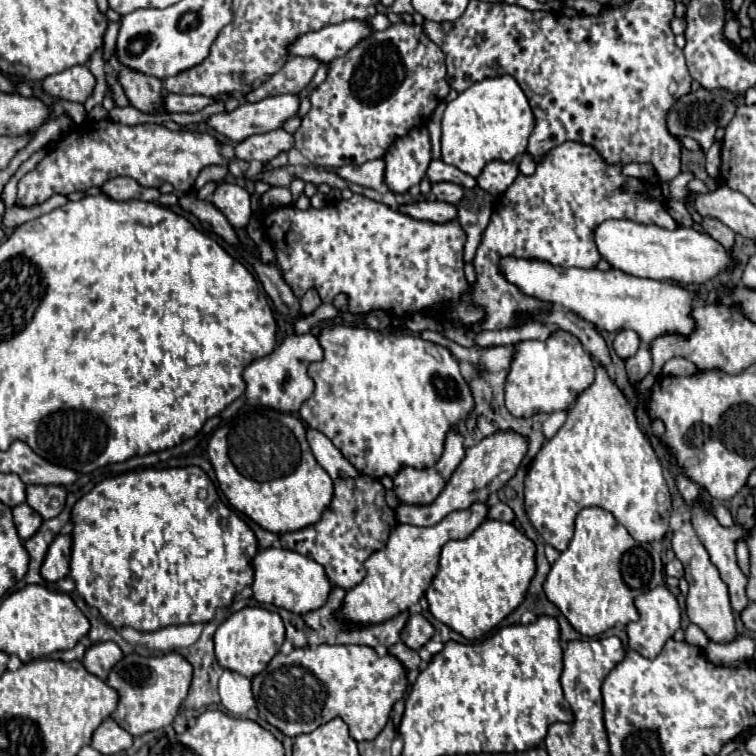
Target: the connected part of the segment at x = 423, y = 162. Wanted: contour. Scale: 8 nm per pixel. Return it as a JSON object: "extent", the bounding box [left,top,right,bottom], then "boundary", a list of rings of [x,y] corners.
{"extent":[385,127,431,193],"boundary":[[[427,127],[411,129],[385,153],[385,183],[395,193],[405,193],[413,185],[419,185],[431,159],[431,139]]]}

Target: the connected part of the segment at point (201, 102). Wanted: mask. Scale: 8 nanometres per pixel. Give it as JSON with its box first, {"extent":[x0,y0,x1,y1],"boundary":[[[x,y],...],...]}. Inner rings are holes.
{"extent":[165,95,215,113],"boundary":[[[165,95],[165,109],[169,113],[197,113],[203,107],[215,103],[213,97],[201,97],[201,95]]]}

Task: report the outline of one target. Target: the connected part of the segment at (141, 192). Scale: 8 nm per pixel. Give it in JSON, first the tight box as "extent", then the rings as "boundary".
{"extent":[103,177,159,201],"boundary":[[[117,177],[109,179],[103,187],[103,193],[117,199],[117,201],[129,201],[129,199],[139,199],[139,201],[155,201],[159,199],[159,189],[155,187],[143,187],[131,177]]]}

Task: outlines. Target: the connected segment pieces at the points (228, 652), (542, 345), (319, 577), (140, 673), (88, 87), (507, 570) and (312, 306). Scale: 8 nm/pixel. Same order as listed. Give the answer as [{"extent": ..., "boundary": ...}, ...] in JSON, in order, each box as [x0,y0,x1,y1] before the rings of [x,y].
[{"extent":[215,607,285,679],"boundary":[[[243,607],[233,613],[225,623],[219,625],[215,633],[215,655],[223,669],[233,669],[243,677],[253,679],[257,673],[265,671],[273,655],[285,641],[285,627],[279,613],[267,611],[263,607]]]},{"extent":[505,327,595,417],"boundary":[[[559,327],[543,341],[517,341],[505,381],[505,407],[515,417],[531,417],[533,413],[553,413],[567,409],[593,383],[595,363],[583,349],[581,341]]]},{"extent":[251,547,333,615],"boundary":[[[275,547],[261,549],[253,559],[253,571],[255,571],[255,581],[251,585],[253,597],[259,603],[271,603],[297,615],[305,615],[309,611],[323,607],[333,587],[327,579],[323,565],[317,565],[317,561],[289,549]]]},{"extent":[107,651,193,737],"boundary":[[[177,651],[159,657],[125,655],[111,671],[107,683],[121,695],[115,713],[111,715],[133,737],[149,731],[157,731],[173,723],[181,703],[187,697],[189,681],[193,679],[193,667]]]},{"extent":[43,65,95,103],"boundary":[[[85,65],[69,67],[57,75],[49,75],[43,79],[45,93],[73,103],[85,103],[85,99],[93,93],[93,87],[95,77]]]},{"extent":[427,519,535,639],"boundary":[[[487,519],[467,539],[445,543],[439,573],[427,589],[429,611],[465,639],[481,639],[523,603],[535,569],[533,541],[511,523]]]},{"extent":[301,289,321,315],"boundary":[[[309,289],[309,291],[301,297],[301,311],[303,311],[305,315],[311,315],[319,305],[321,305],[321,299],[319,299],[319,295],[317,295],[315,289]]]}]

